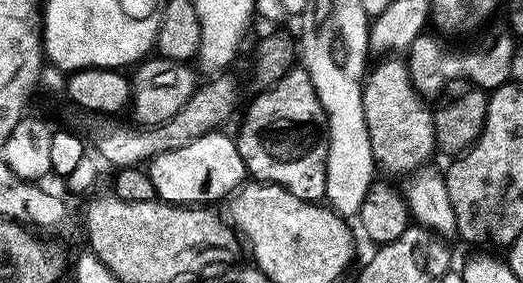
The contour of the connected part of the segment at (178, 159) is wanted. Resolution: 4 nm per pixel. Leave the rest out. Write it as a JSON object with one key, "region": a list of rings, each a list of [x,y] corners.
{"region":[[[204,131],[200,139],[186,147],[153,158],[150,176],[160,201],[168,205],[208,207],[212,205],[211,201],[227,202],[244,188],[250,177],[248,164],[242,159],[240,145],[224,133]]]}

